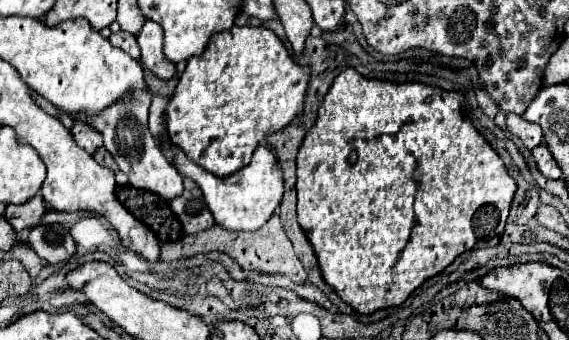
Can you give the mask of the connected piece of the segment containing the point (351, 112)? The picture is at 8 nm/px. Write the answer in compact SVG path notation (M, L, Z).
M346 69L332 83L330 91L326 93L318 109L318 119L314 127L306 133L304 143L300 145L298 159L296 159L298 223L314 247L324 281L338 293L338 297L344 303L348 303L358 313L368 315L368 313L374 313L376 309L402 305L416 287L420 287L426 279L444 271L460 253L472 249L478 241L492 239L504 231L508 211L512 207L512 199L518 185L508 175L502 157L492 149L492 145L484 139L484 135L464 115L462 103L464 103L464 93L460 91L440 91L438 87L412 83L412 81L394 83L394 81L366 79L356 69Z

